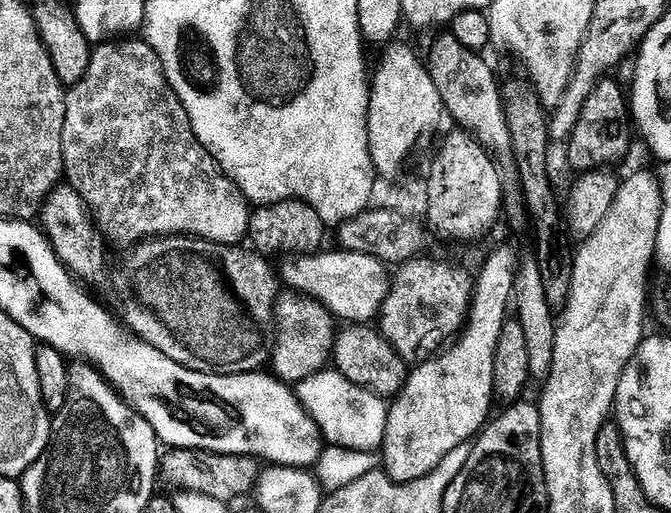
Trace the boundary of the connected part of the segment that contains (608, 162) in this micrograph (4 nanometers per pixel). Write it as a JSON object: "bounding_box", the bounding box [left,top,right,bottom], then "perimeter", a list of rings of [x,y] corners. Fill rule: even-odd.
{"bounding_box":[567,78,634,173],"perimeter":[[[604,78],[586,100],[577,128],[573,130],[572,139],[567,145],[568,160],[577,168],[577,173],[590,172],[593,169],[607,169],[616,166],[620,159],[632,148],[634,138],[633,117],[630,115],[630,100],[620,89],[620,84],[613,78]]]}

